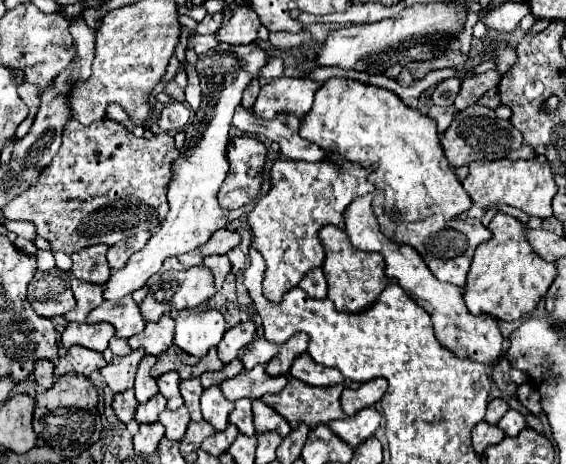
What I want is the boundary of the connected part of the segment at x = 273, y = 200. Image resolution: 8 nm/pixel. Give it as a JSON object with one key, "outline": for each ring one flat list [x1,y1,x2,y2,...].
{"outline":[[330,154,330,160,324,160,322,164,290,160,274,162,272,190,260,198,254,210,248,214,248,224,254,232,252,244,258,244,258,252,262,252,266,260,264,296,270,302,278,304,288,290,298,286,308,270,324,264,326,252,318,232,328,224,344,230,342,214,346,206,354,198,376,190,376,186,368,182,368,174,370,170,364,170,358,164,348,160,338,162,334,154]]}

